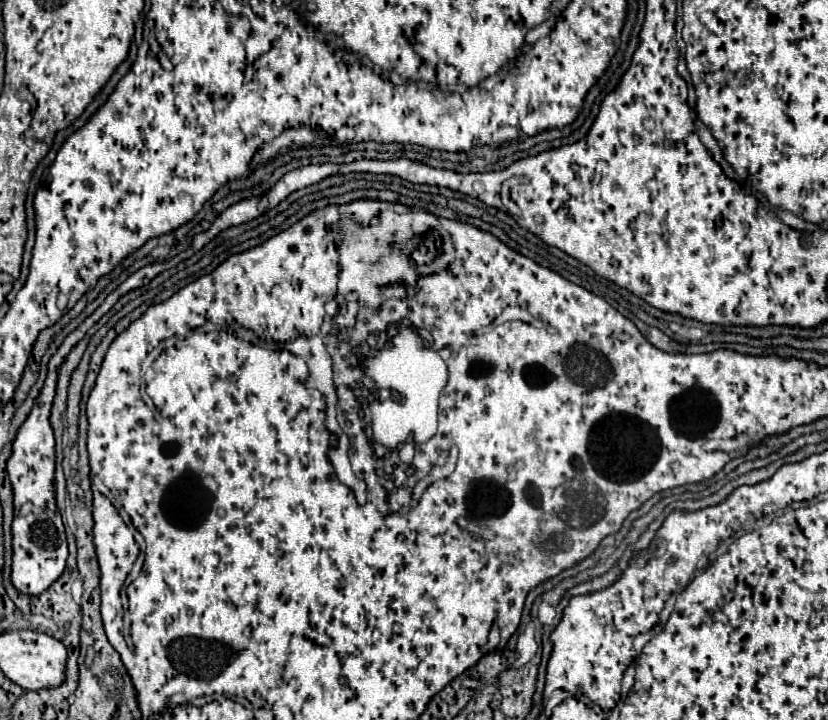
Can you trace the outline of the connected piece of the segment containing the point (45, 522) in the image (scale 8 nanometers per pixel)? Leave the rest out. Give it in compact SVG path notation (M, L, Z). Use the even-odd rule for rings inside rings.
M153 262L147 264L143 268L139 268L137 272L129 275L129 277L115 288L105 302L89 316L85 318L59 346L59 350L51 356L49 364L47 364L47 378L45 384L35 400L35 406L31 410L31 414L27 416L27 420L19 426L15 442L13 442L13 452L7 460L7 474L13 486L13 504L15 504L15 518L11 524L11 534L13 534L13 566L11 566L11 582L13 586L21 592L21 594L41 594L45 592L65 570L65 560L67 560L67 540L65 540L65 528L61 522L61 516L57 512L55 506L55 488L53 488L53 474L55 474L55 454L53 454L53 446L55 446L55 438L53 438L53 430L49 424L49 410L51 410L51 402L53 402L53 394L55 394L55 382L57 382L57 370L61 366L61 362L65 360L65 356L71 352L71 348L85 336L85 332L103 316L111 310L111 306L129 290L134 290L147 284L151 278L155 278L159 272L167 270L171 266L171 262Z

